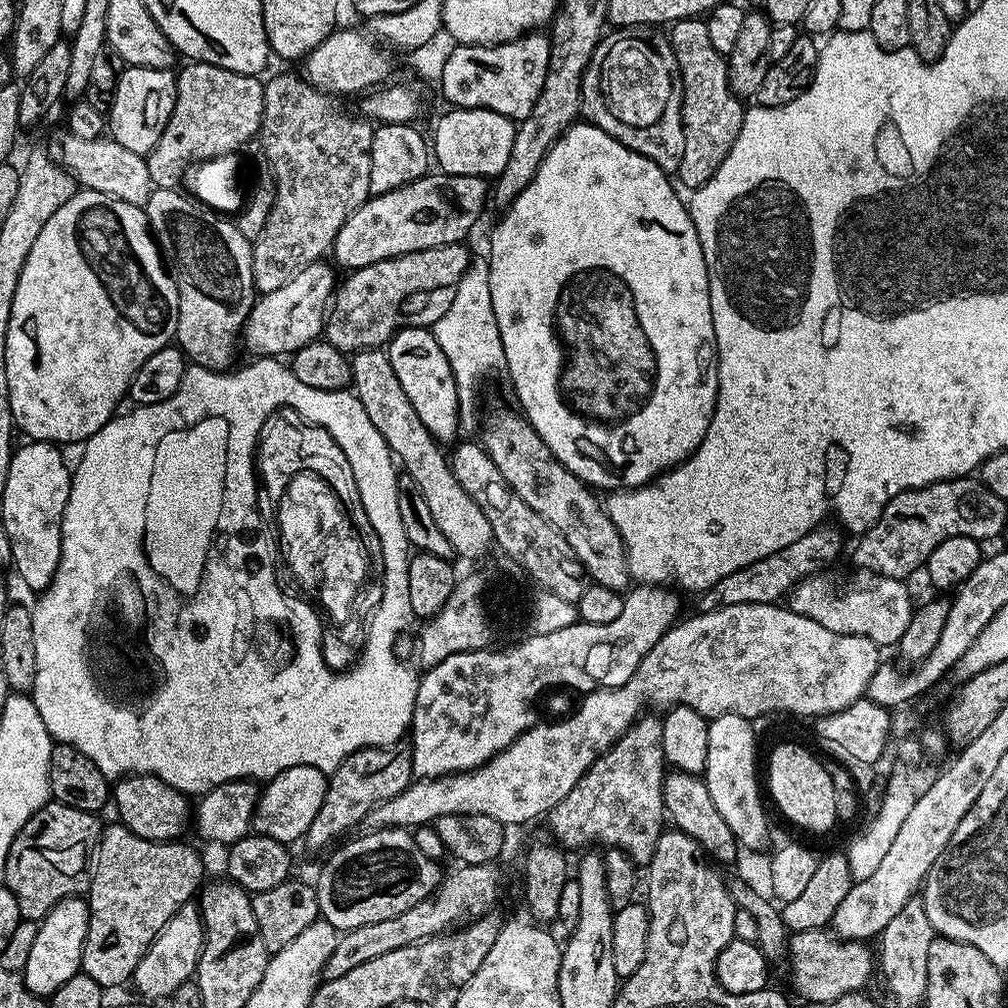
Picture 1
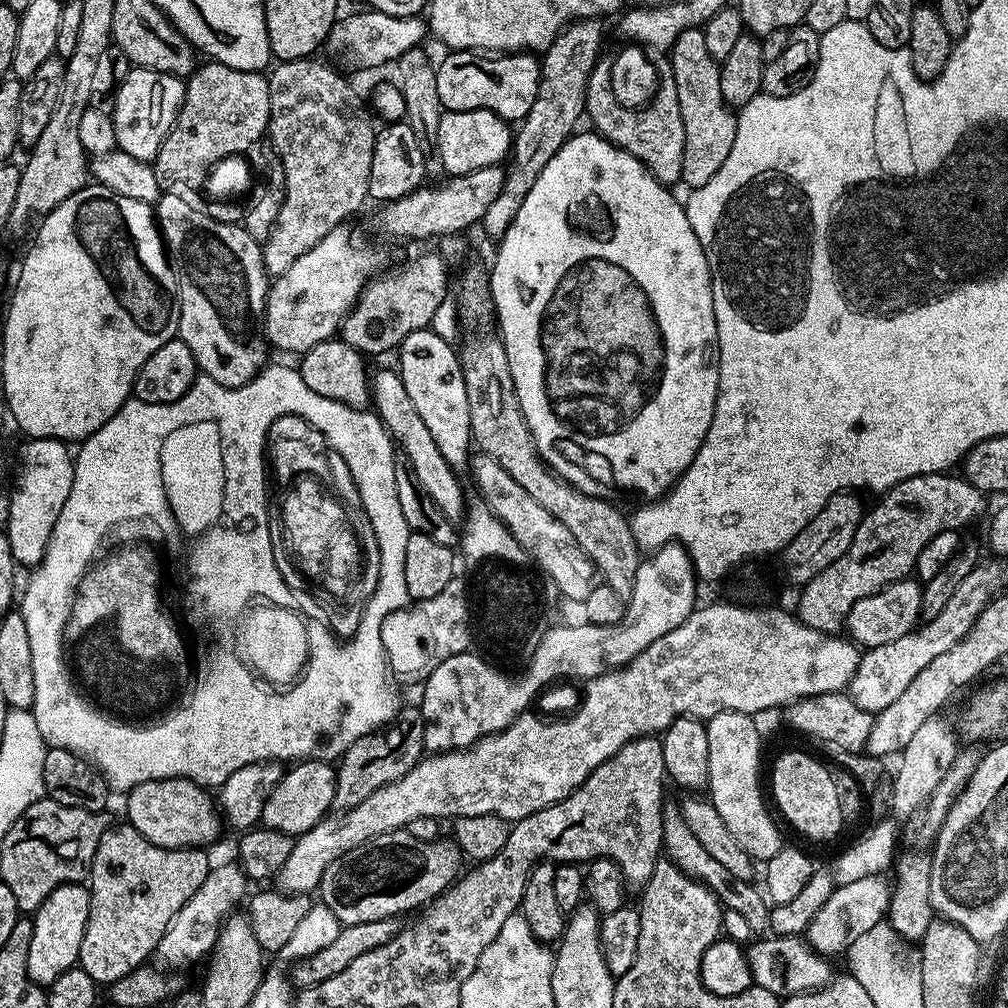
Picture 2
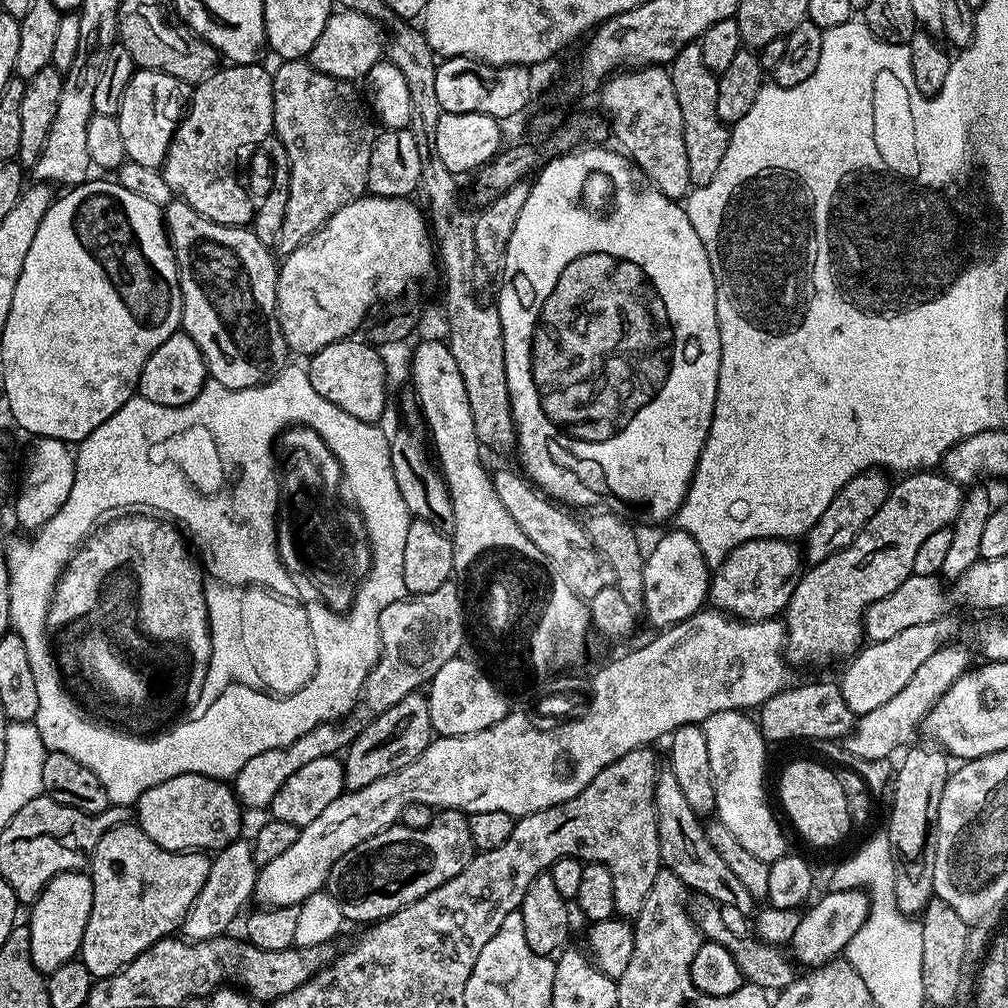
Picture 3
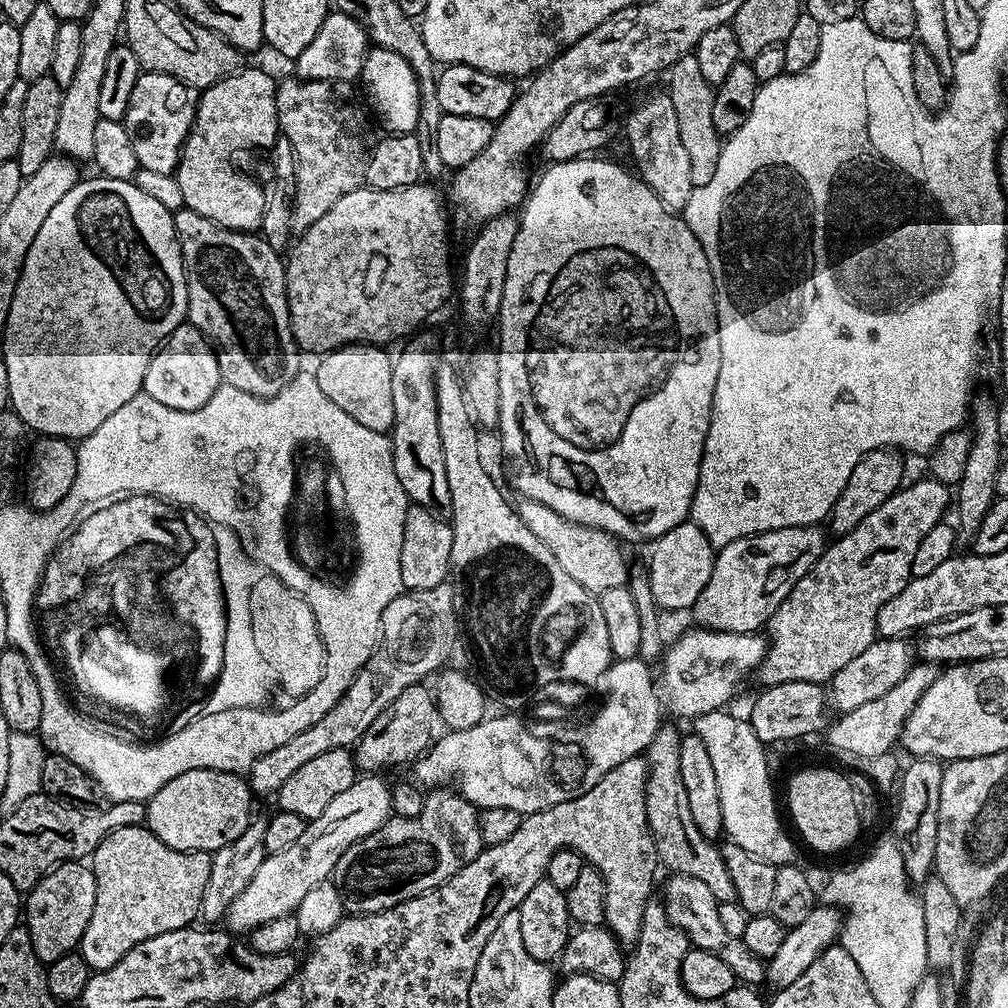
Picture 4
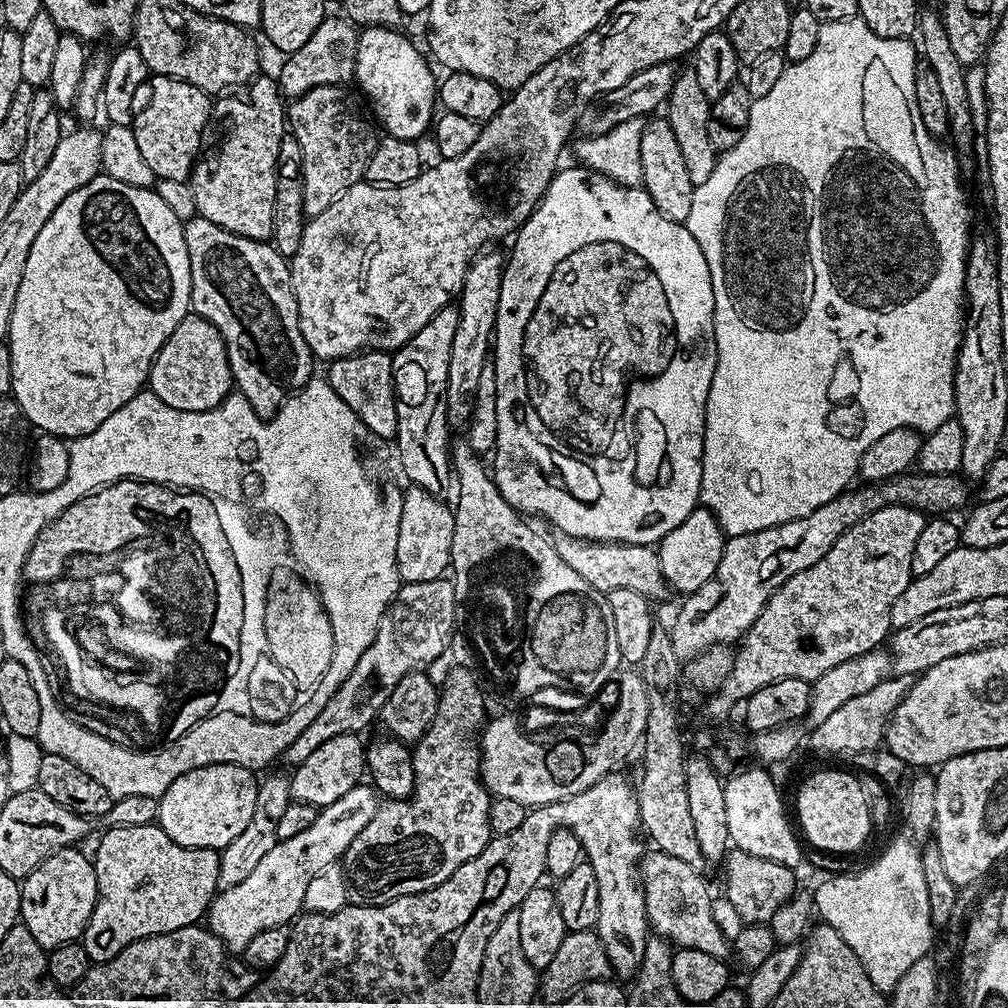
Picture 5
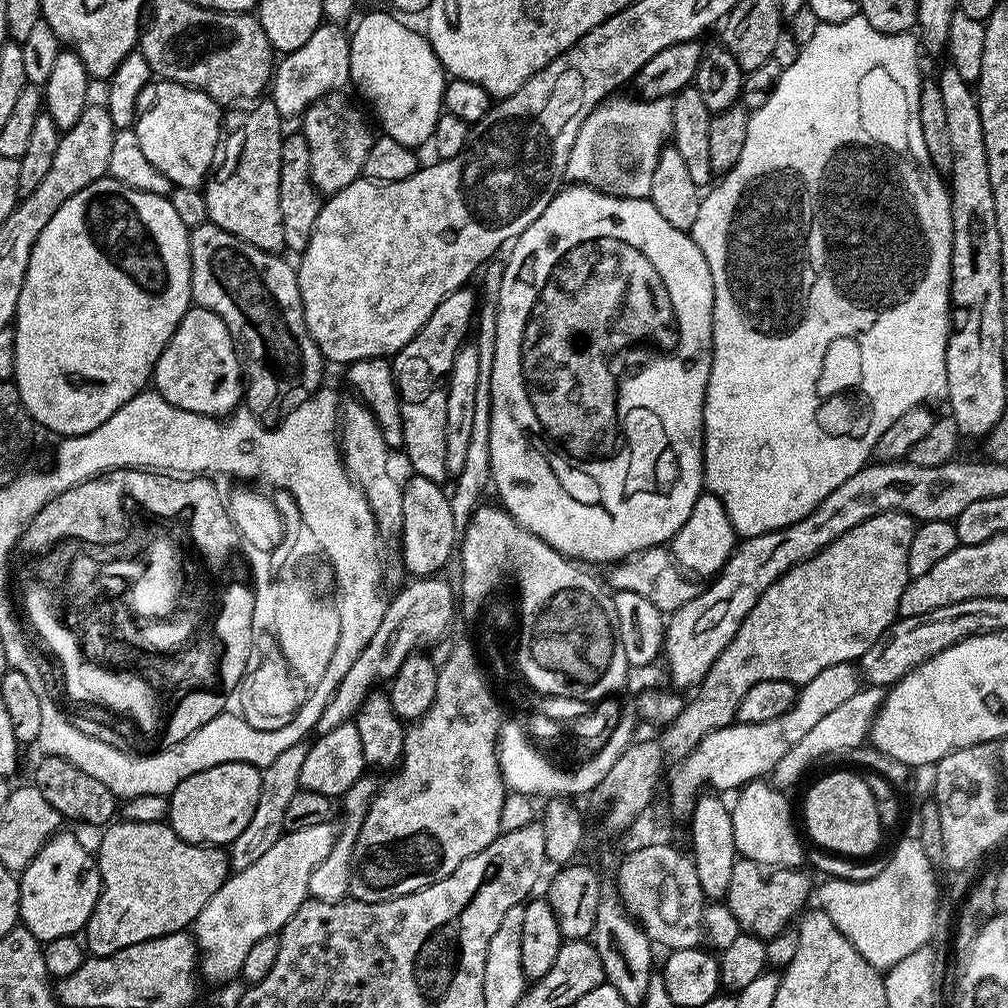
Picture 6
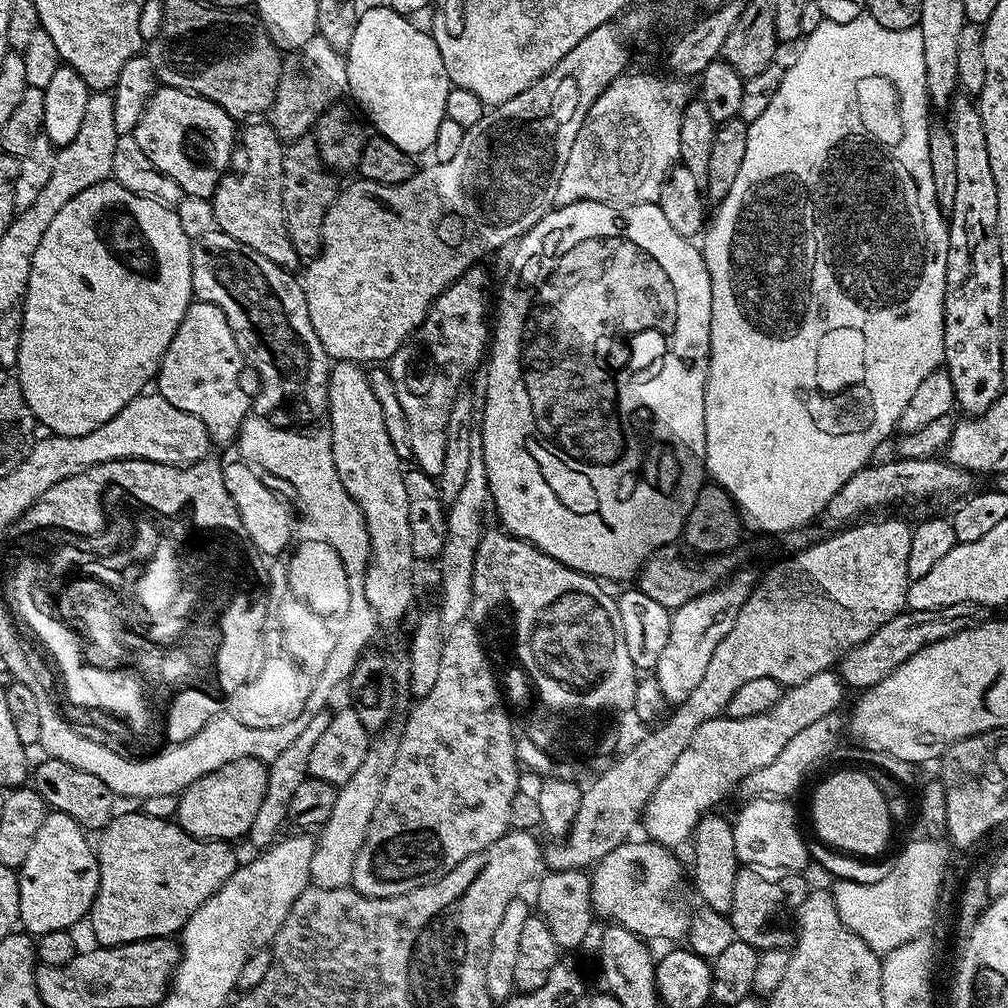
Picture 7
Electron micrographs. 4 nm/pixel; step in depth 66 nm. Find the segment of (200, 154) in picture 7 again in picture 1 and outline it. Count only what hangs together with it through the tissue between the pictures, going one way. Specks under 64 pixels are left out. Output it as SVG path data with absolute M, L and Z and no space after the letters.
M125 67L118 78L112 107L106 113L106 128L111 139L116 140L118 146L126 146L126 150L134 150L134 154L147 157L148 152L158 146L166 122L170 122L175 101L176 78L169 69Z

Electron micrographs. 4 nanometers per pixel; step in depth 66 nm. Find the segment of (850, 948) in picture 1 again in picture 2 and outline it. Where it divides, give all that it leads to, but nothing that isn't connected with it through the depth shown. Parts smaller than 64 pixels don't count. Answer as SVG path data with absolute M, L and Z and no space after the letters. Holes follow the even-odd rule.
M775 934L756 938L747 945L748 961L752 983L757 988L770 990L778 998L797 996L803 992L816 992L834 979L833 961L827 956L819 956L808 945L803 935L778 936ZM765 939L765 940L764 940Z

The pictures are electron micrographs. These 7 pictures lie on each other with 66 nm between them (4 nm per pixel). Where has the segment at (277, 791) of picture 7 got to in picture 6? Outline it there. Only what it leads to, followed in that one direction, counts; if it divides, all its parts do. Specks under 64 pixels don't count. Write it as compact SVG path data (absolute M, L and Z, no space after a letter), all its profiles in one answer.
M307 743L295 744L261 771L262 794L258 794L258 807L254 810L254 818L250 818L246 830L242 830L242 834L238 834L238 838L230 845L230 864L235 871L241 872L246 870L246 866L254 866L254 862L258 862L258 858L262 858L262 854L266 854L266 850L270 850L270 846L274 846L274 842L278 842L278 838L284 835L286 809L290 807L294 794L301 791L302 762L306 762L307 753Z

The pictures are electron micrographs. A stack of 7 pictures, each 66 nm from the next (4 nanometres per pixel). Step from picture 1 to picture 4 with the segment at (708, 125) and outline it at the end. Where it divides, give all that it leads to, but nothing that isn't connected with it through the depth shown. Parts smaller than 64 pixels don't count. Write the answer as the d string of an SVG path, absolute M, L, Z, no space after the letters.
M695 54L678 58L673 62L667 76L666 94L674 102L674 115L678 117L678 134L682 137L682 147L690 158L692 186L706 186L706 182L714 178L722 147L722 137L714 126L714 86L703 77Z

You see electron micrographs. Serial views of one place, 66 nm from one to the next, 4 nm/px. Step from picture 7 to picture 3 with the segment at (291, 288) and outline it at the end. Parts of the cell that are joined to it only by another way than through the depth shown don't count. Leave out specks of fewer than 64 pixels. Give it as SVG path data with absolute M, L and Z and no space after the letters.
M179 198L163 213L180 272L182 331L194 338L209 377L227 388L268 383L290 357L276 313L278 260L272 257L273 249L263 245L251 227L231 228L210 222Z

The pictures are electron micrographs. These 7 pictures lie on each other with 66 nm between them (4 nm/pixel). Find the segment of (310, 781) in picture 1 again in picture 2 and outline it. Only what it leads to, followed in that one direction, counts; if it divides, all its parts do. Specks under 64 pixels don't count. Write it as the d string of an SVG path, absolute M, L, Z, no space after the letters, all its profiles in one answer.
M309 758L293 763L285 771L278 786L270 790L270 798L266 798L266 806L262 806L260 818L263 827L285 832L286 835L295 838L310 831L329 815L335 802L336 768L327 760Z

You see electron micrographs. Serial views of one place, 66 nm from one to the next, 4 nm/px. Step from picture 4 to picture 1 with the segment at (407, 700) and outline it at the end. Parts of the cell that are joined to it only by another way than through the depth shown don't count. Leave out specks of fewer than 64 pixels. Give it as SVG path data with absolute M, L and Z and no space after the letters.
M407 747L359 748L328 776L326 798L318 809L318 814L314 814L314 822L310 822L302 841L303 847L316 852L327 844L335 845L336 836L350 831L359 820L363 821L368 813L382 802L402 794L402 790L406 790L413 780L412 753Z

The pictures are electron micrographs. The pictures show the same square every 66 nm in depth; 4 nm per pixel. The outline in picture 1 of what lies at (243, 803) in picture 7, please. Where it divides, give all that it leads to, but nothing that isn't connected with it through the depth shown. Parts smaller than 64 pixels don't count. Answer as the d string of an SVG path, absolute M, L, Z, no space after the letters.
M125 776L115 781L110 792L110 800L116 804L119 823L147 840L175 841L190 824L190 803L185 793L171 788L156 776Z

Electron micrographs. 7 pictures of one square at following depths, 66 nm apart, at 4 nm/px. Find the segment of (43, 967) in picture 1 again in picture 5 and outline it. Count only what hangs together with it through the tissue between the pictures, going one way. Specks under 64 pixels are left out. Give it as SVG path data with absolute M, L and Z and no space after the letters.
M76 846L58 850L20 884L20 920L46 950L77 943L96 905L96 866L80 850Z

